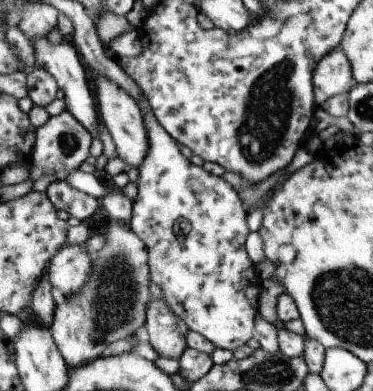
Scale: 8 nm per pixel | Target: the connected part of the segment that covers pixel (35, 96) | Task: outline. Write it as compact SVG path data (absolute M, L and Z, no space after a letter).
M34 66L27 72L27 96L37 106L49 106L57 98L59 85L57 79L49 70Z

